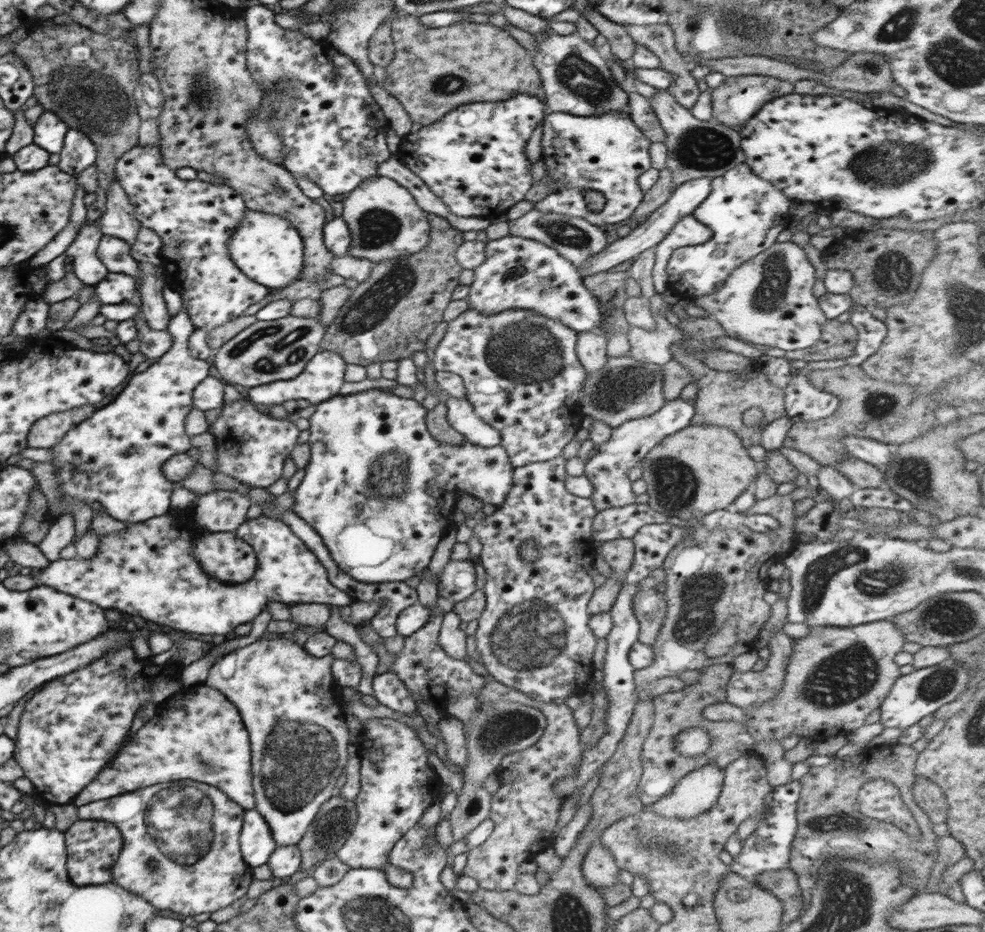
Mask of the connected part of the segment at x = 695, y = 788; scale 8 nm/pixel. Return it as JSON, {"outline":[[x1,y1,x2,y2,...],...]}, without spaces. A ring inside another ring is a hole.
{"outline":[[714,765,704,766,675,782,669,795,649,807,663,818,694,818,716,804,724,778,725,770]]}

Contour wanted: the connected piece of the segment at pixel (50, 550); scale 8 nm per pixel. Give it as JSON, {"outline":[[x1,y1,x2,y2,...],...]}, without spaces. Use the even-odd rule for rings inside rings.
{"outline":[[70,511,60,515,54,523,50,524,46,536,38,544,50,562,60,559,62,548,73,542,74,531,74,515]]}

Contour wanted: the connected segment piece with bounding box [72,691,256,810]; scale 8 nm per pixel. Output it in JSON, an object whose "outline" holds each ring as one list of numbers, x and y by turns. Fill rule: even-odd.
{"outline":[[218,691,218,694,206,693,202,694,202,698,186,700,186,710,188,714,168,716,158,711,120,750,112,764,102,769,96,778,77,794,72,804,80,807,160,782,192,780,218,787,230,800,245,810,255,808,251,742,238,708],[170,724,178,724,179,730,166,732,166,728,172,728]]}

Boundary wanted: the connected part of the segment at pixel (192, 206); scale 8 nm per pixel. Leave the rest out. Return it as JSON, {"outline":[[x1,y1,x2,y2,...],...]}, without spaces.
{"outline":[[136,145,125,152,115,164,115,180,125,190,134,207,136,219,142,227,154,230,162,240,161,266,165,272,168,288,178,292,187,307,190,320,195,329,189,336,188,351,194,359,206,361,214,350,208,345,207,336,213,328,229,323,234,316,239,316,248,306,260,302,268,293,268,288,254,283,246,277,230,259,228,243,236,228,244,220,248,208,244,199,228,185,218,185,194,179,188,182,177,176,163,161,163,154,158,147]]}

